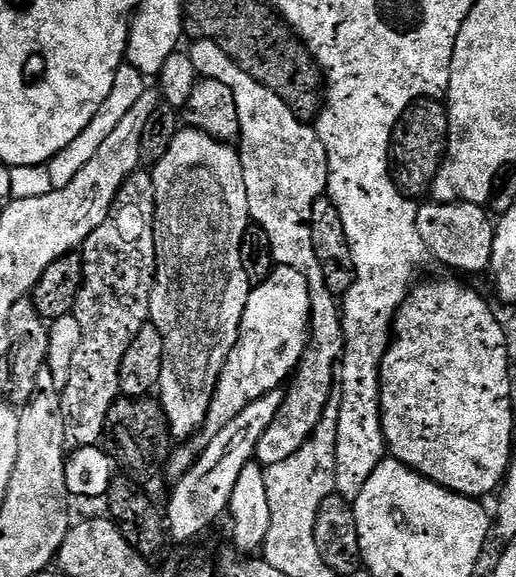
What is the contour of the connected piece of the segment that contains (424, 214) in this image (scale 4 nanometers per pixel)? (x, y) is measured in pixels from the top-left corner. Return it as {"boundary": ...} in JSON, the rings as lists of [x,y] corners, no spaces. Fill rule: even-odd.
{"boundary":[[[430,200],[418,206],[416,228],[431,259],[435,258],[436,261],[443,262],[454,270],[463,270],[466,274],[478,274],[481,270],[489,271],[496,222],[486,206],[477,206],[471,202]],[[426,204],[427,206],[424,206]]]}

